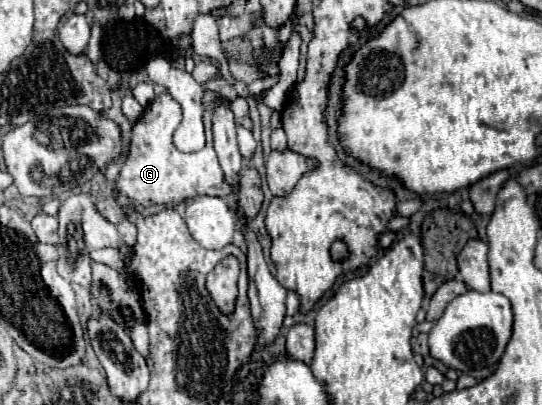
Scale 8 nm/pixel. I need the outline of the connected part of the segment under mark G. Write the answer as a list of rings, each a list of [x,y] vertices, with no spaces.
[[[206,90],[204,92],[204,128],[206,128],[206,146],[198,152],[184,154],[176,150],[172,144],[172,132],[178,128],[182,120],[180,104],[164,92],[162,96],[154,98],[154,102],[144,110],[142,118],[132,128],[130,138],[130,154],[126,164],[120,170],[116,188],[128,196],[130,200],[140,200],[142,204],[178,204],[186,198],[194,196],[228,196],[230,186],[224,182],[222,168],[218,164],[218,156],[212,148],[212,132],[210,132],[210,116],[212,106],[218,98],[218,92]]]

